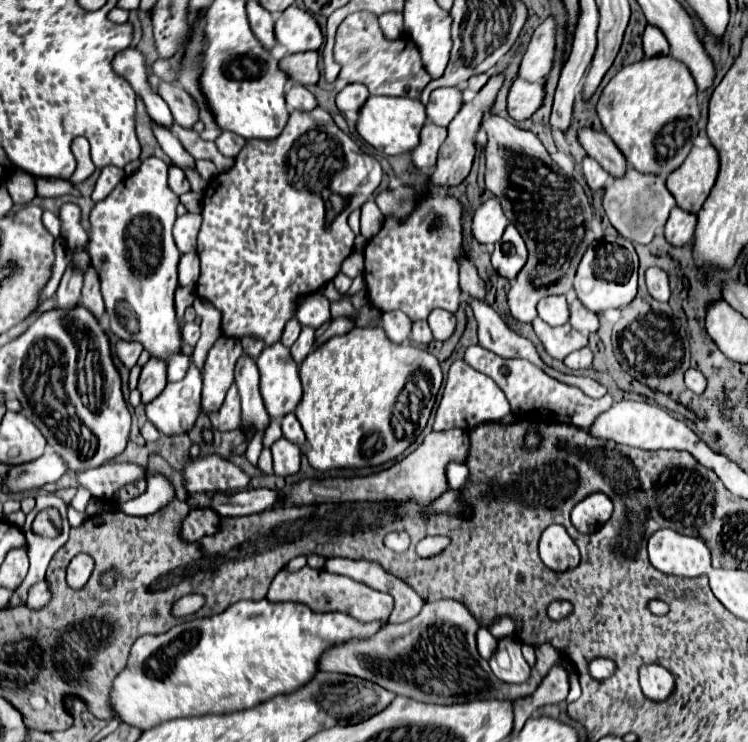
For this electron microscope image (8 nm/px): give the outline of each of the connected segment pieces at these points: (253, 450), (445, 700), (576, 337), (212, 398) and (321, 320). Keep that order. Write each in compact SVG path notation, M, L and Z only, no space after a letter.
M256 434L256 436L250 440L248 448L246 448L246 458L248 458L248 462L250 462L252 466L258 464L258 456L260 456L260 452L262 452L262 436L264 436L264 434Z
M452 598L438 602L426 602L422 612L404 624L388 624L370 640L352 640L340 648L328 650L320 660L320 670L342 672L370 682L382 688L408 696L420 702L432 704L462 704L470 700L510 700L530 696L546 672L558 662L558 652L550 644L540 644L538 664L532 666L532 676L524 684L504 684L496 680L488 662L480 658L476 650L476 630L480 622L468 612L468 608Z
M536 318L536 320L532 320L532 326L534 326L536 336L544 344L546 352L556 360L564 360L564 356L568 356L570 352L580 350L582 346L588 344L588 338L582 336L580 332L576 332L570 324L552 328L546 322L542 322L540 318Z
M220 336L212 350L208 352L206 366L202 370L202 410L218 410L224 402L226 390L234 382L234 364L242 354L240 340Z
M314 292L312 296L306 296L302 300L296 318L302 326L310 326L318 330L322 324L326 324L331 319L330 302L322 296L322 292Z

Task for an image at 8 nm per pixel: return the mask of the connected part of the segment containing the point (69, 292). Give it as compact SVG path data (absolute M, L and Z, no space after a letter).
M68 266L56 292L56 306L64 310L74 308L80 304L80 296L82 296L82 276L72 266Z

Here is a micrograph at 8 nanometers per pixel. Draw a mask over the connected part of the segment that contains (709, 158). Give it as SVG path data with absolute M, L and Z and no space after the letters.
M712 146L692 148L684 164L666 180L666 188L672 192L676 206L684 208L684 212L696 214L716 182L716 168L718 152Z

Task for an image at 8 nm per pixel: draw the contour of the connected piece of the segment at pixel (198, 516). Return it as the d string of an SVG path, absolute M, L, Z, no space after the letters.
M192 508L188 516L182 520L180 538L186 542L196 542L206 534L214 534L218 530L220 516L210 508Z

